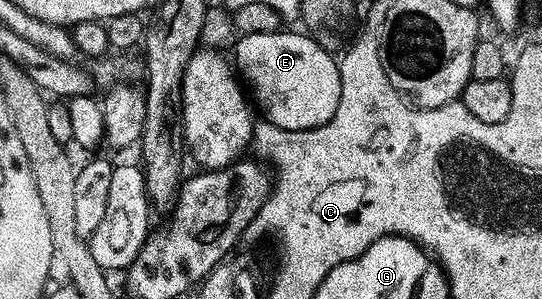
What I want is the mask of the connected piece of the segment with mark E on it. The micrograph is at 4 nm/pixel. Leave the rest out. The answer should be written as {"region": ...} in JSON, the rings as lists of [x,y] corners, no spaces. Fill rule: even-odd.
{"region":[[[280,28],[280,29],[275,30],[273,32],[259,32],[258,34],[242,34],[242,35],[240,35],[240,37],[237,38],[237,40],[238,40],[238,42],[237,42],[237,62],[235,61],[236,69],[239,71],[240,77],[242,79],[244,79],[244,81],[247,83],[247,86],[248,86],[247,81],[249,81],[250,87],[248,86],[248,89],[251,91],[251,94],[252,94],[251,89],[253,89],[253,94],[255,97],[257,97],[257,102],[259,105],[261,105],[262,112],[265,113],[262,115],[264,115],[264,117],[266,119],[268,119],[268,121],[275,123],[279,128],[283,128],[284,130],[310,130],[311,128],[319,128],[320,126],[325,126],[327,124],[327,120],[331,120],[331,116],[335,116],[335,108],[339,108],[339,92],[341,91],[341,77],[339,76],[339,68],[337,67],[338,59],[336,57],[334,57],[334,55],[332,53],[330,53],[330,51],[326,50],[325,47],[321,46],[317,42],[316,38],[310,36],[308,33],[300,32],[301,34],[288,34],[288,32],[286,30],[287,29],[285,29],[285,28]]]}

